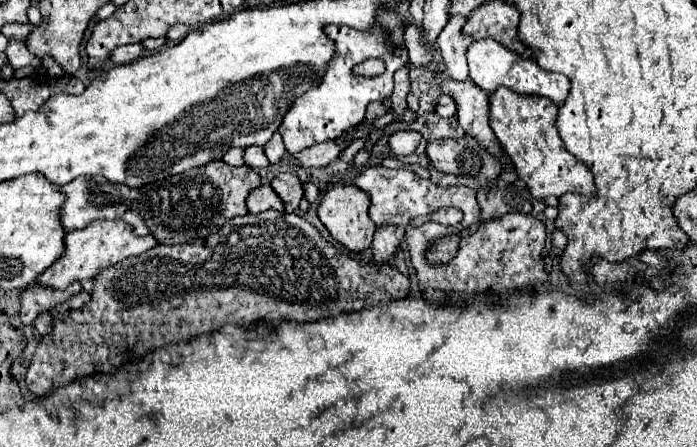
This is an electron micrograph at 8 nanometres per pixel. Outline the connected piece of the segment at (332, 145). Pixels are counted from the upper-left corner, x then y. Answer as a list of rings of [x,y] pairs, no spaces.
[[[348,140],[348,142],[324,142],[324,144],[314,144],[312,148],[306,148],[306,150],[298,152],[294,158],[296,158],[296,162],[298,162],[300,166],[304,166],[304,168],[320,168],[320,166],[328,166],[330,162],[334,162],[334,160],[338,158],[340,150],[344,150],[350,142],[352,142],[352,140]]]

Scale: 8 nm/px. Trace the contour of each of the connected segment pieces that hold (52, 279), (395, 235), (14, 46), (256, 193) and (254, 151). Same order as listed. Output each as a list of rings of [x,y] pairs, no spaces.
[[[122,220],[92,222],[90,226],[86,226],[86,230],[74,230],[74,232],[66,234],[66,254],[54,266],[50,266],[44,274],[40,274],[36,284],[56,288],[56,290],[66,290],[74,280],[78,280],[78,282],[94,280],[102,270],[106,270],[130,256],[138,256],[154,246],[156,246],[156,240],[150,234],[144,238],[138,238],[132,234],[132,228]]]
[[[400,226],[378,228],[374,234],[374,242],[372,242],[374,264],[388,264],[396,256],[402,238],[404,238],[404,228]]]
[[[10,38],[8,40],[8,48],[6,48],[6,56],[8,56],[8,64],[14,68],[14,70],[20,70],[24,66],[40,66],[42,62],[38,62],[38,58],[34,58],[34,54],[28,52],[28,48],[24,46],[22,40],[16,40],[16,38]]]
[[[264,184],[264,186],[258,186],[256,190],[250,192],[248,196],[248,210],[252,214],[258,214],[258,212],[264,212],[264,210],[284,210],[284,204],[282,200],[278,198],[278,194],[272,190],[272,186]]]
[[[250,146],[250,148],[246,148],[244,162],[246,162],[246,166],[250,166],[254,170],[266,168],[270,164],[268,158],[266,158],[266,154],[264,154],[264,148],[262,146]]]

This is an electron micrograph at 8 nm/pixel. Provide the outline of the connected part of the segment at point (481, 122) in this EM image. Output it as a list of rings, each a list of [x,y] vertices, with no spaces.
[[[470,78],[466,82],[450,82],[446,80],[446,84],[442,84],[442,92],[450,94],[456,104],[458,104],[458,124],[464,128],[466,134],[470,134],[472,138],[476,138],[480,142],[480,146],[484,146],[488,150],[488,154],[492,154],[500,166],[502,172],[506,172],[512,162],[510,158],[504,154],[496,134],[490,130],[490,104],[488,104],[488,96],[478,90],[474,86],[474,82],[470,82]]]

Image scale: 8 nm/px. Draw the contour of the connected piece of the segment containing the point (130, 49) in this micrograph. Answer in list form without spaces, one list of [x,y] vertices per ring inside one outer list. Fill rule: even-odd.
[[[134,42],[134,44],[126,44],[126,46],[120,46],[112,52],[110,60],[114,60],[114,64],[126,64],[126,62],[132,62],[134,58],[140,58],[144,56],[144,44],[142,42]]]

